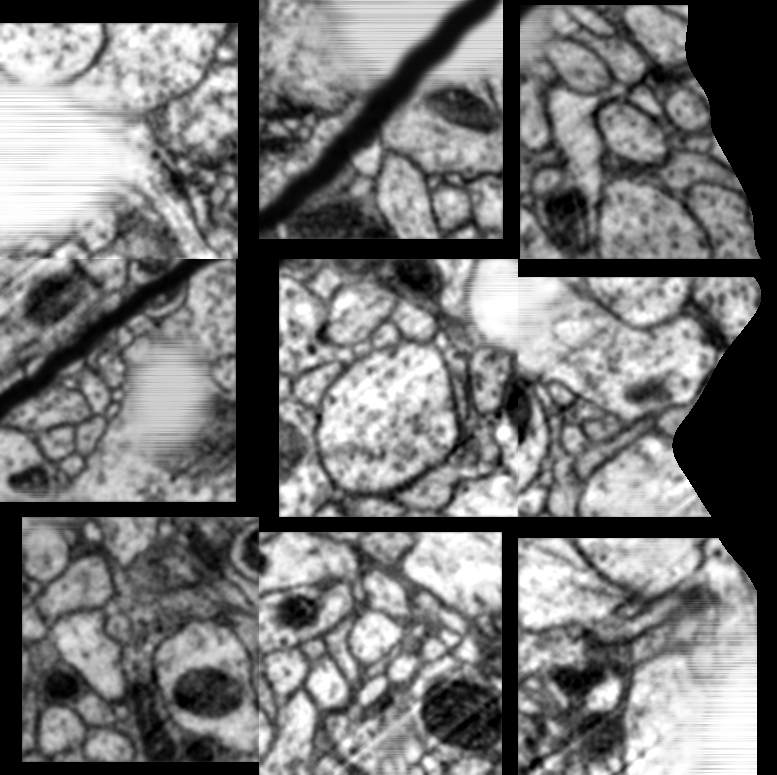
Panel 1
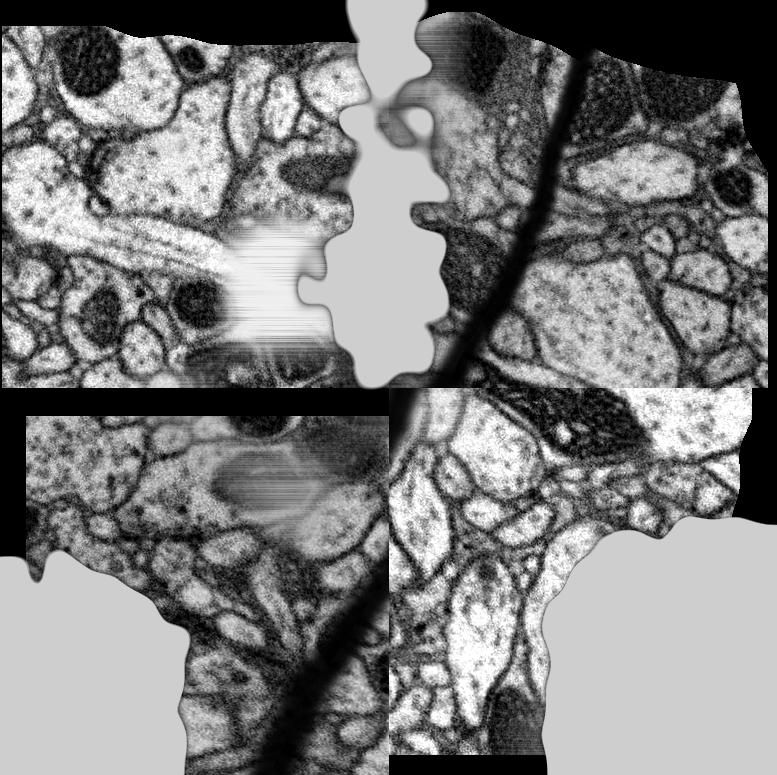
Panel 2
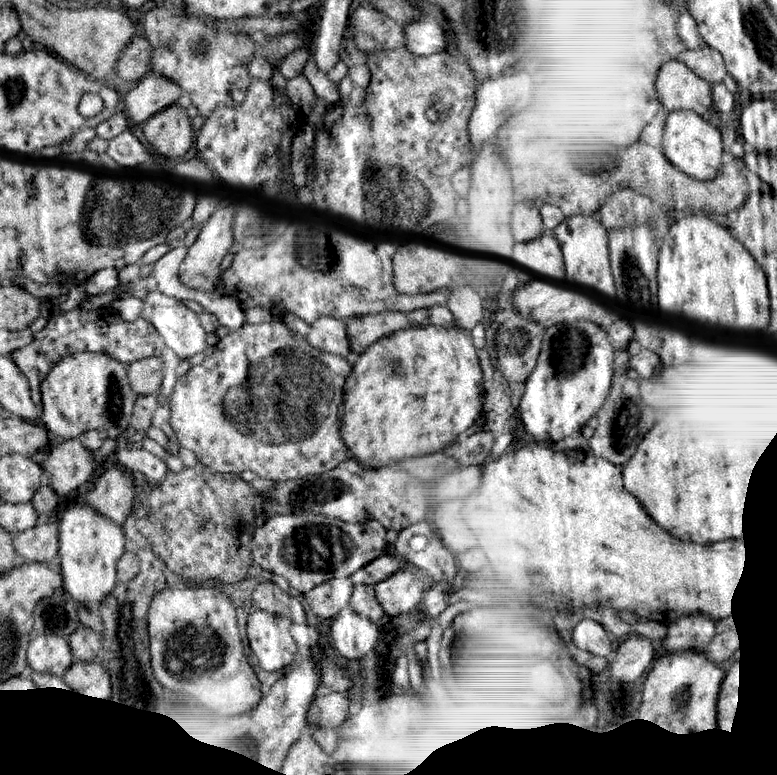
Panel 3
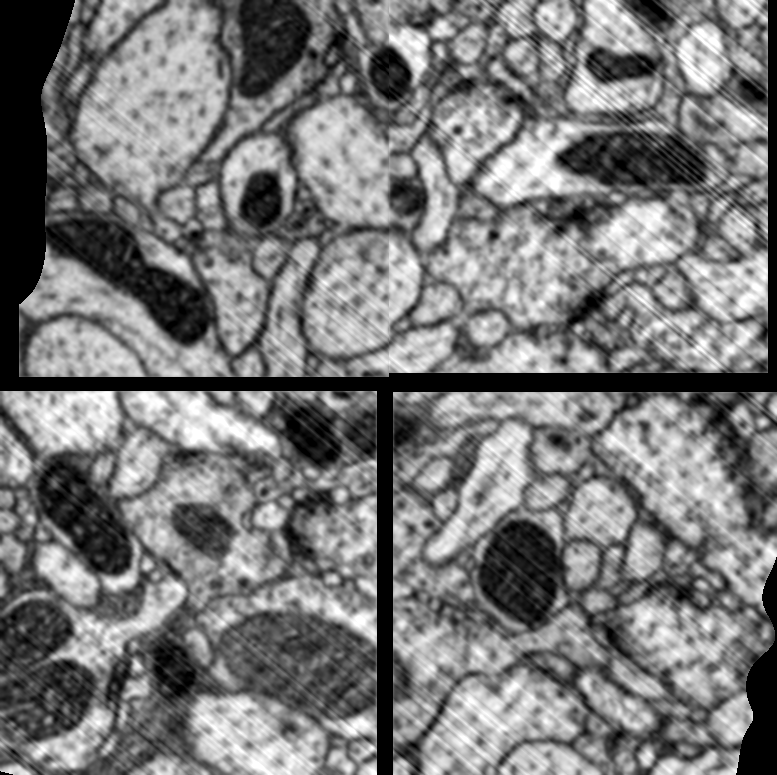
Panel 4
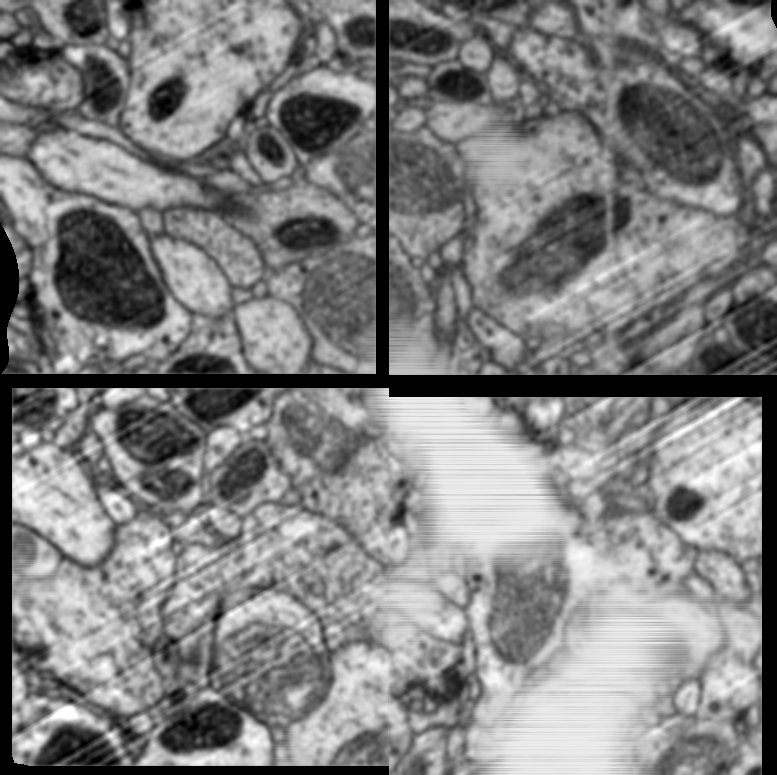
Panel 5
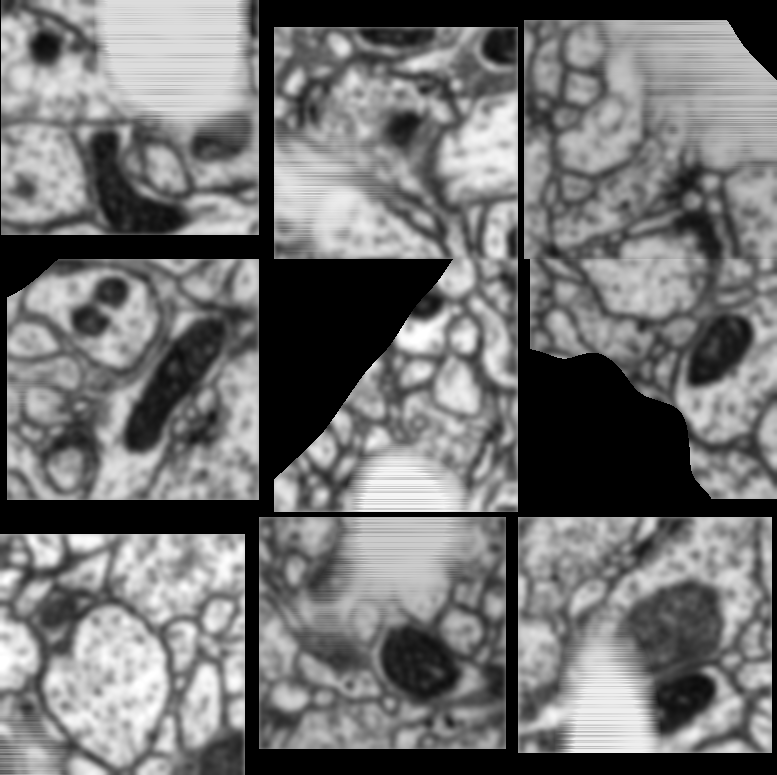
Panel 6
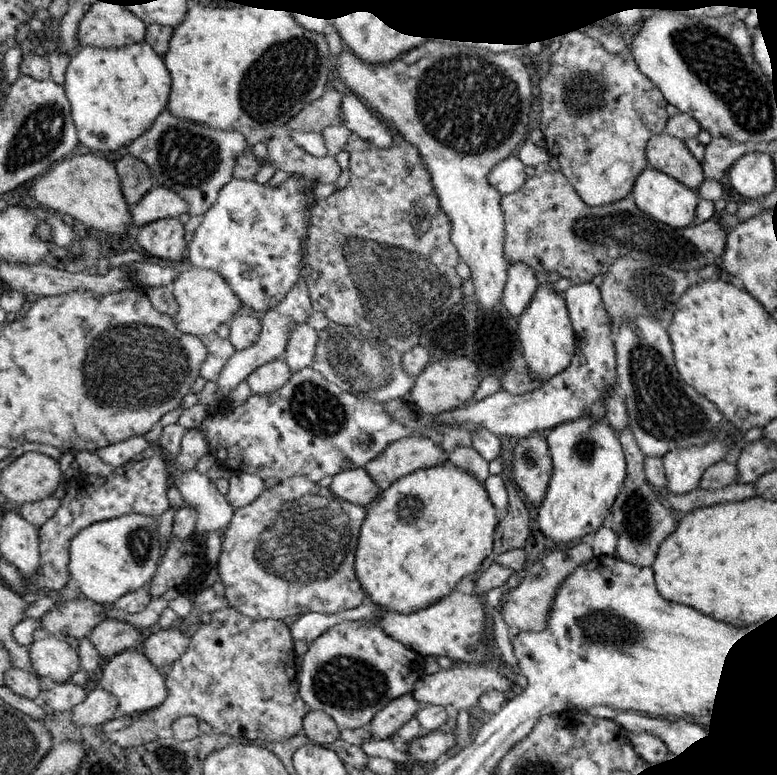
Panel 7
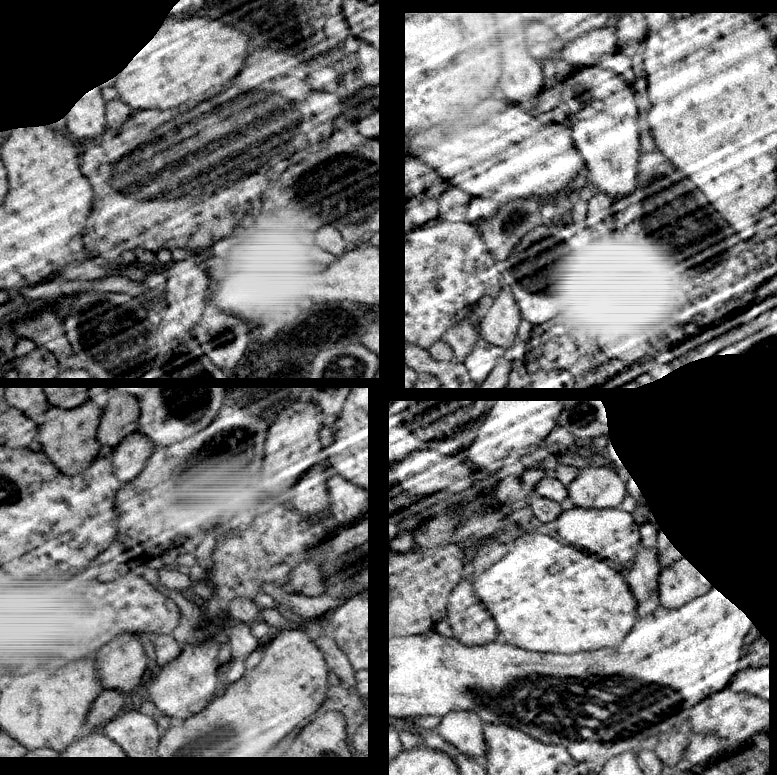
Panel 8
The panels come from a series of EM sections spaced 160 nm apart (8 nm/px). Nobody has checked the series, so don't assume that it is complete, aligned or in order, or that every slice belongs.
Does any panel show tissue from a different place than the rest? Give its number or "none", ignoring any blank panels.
5

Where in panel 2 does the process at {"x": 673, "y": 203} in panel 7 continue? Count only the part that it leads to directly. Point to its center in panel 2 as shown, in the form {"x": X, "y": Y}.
{"x": 701, "y": 321}

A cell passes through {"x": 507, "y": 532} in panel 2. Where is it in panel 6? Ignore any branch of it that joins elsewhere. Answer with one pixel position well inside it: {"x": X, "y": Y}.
{"x": 734, "y": 271}

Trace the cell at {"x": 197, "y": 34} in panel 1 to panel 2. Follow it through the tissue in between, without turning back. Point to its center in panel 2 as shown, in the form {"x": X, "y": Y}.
{"x": 179, "y": 174}

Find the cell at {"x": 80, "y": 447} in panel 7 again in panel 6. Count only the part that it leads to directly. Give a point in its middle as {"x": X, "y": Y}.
{"x": 772, "y": 216}

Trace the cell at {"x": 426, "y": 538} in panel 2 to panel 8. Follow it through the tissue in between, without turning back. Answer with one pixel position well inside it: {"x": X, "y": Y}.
{"x": 522, "y": 79}

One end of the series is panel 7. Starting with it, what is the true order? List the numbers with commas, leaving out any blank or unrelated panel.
7, 3, 1, 6, 4, 8, 2

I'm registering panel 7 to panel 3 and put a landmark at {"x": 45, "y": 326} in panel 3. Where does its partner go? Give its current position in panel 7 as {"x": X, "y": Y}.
{"x": 54, "y": 500}

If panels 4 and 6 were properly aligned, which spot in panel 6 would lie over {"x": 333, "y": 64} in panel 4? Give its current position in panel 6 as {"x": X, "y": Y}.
{"x": 456, "y": 99}

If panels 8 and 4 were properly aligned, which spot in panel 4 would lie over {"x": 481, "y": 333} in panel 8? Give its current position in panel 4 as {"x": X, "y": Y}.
{"x": 468, "y": 57}

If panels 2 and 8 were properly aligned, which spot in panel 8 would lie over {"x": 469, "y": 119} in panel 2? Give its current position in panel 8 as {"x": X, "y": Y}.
{"x": 277, "y": 59}

